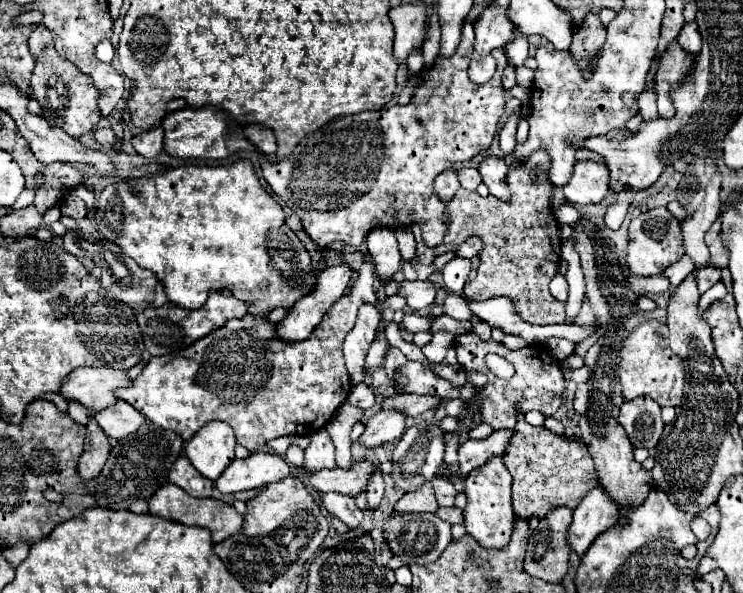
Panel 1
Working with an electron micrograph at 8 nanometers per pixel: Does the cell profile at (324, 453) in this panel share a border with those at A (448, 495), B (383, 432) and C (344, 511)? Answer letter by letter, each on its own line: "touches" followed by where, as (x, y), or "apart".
A: apart
B: apart
C: apart

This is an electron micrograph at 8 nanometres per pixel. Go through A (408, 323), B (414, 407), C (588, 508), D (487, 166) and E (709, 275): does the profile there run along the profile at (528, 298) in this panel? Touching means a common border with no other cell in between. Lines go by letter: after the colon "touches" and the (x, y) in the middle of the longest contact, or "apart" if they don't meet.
A: apart
B: apart
C: apart
D: touches (499, 198)
E: apart

